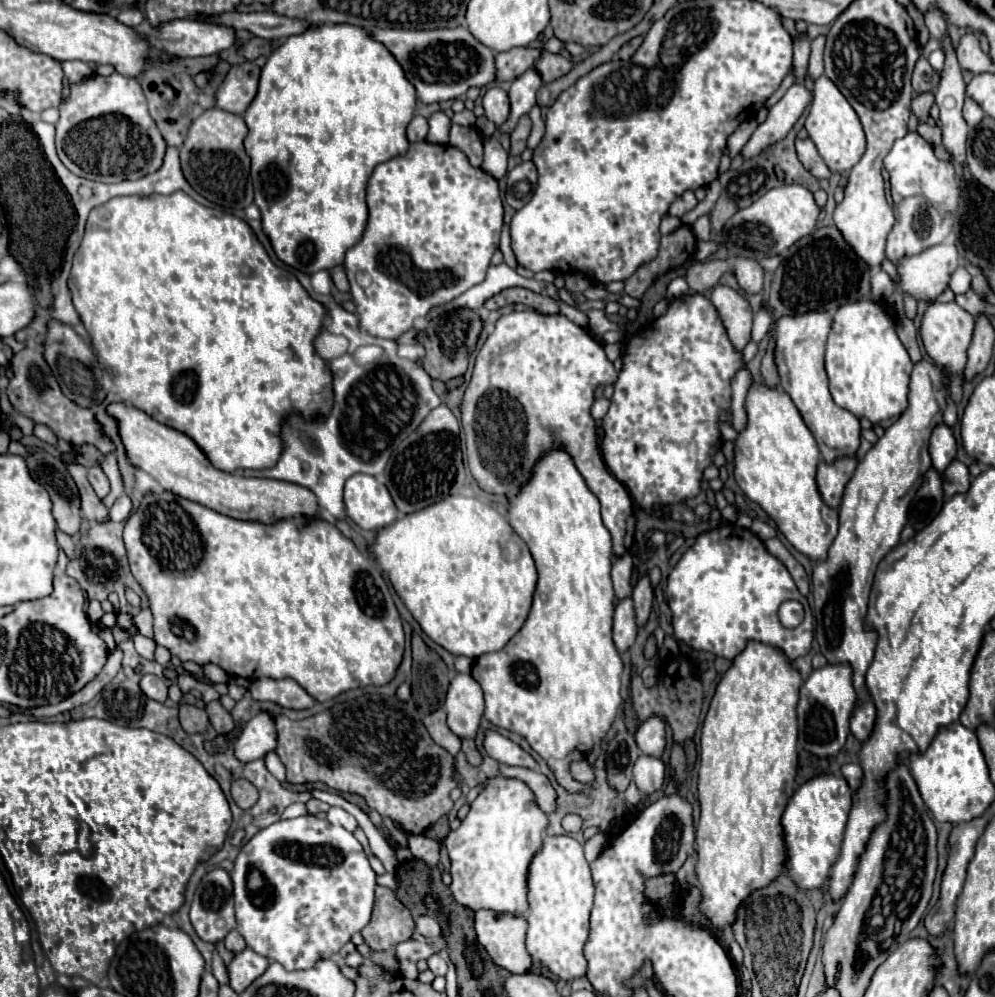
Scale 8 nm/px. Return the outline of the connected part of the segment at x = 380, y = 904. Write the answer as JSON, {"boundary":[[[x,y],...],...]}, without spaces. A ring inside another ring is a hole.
{"boundary":[[[376,887],[376,903],[370,923],[362,929],[366,943],[374,951],[390,951],[398,943],[410,939],[414,919],[410,911],[386,887]]]}

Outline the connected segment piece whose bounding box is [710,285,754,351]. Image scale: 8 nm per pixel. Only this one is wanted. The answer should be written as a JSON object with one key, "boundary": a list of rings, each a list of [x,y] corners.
{"boundary":[[[716,285],[710,291],[710,301],[718,311],[718,317],[728,333],[728,339],[736,351],[740,351],[750,341],[752,311],[748,301],[726,285]]]}

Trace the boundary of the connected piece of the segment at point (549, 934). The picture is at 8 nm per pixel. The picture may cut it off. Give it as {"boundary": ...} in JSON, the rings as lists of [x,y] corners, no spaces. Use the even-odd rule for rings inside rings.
{"boundary":[[[546,835],[542,851],[530,863],[528,903],[530,907],[526,913],[526,949],[532,955],[532,959],[538,959],[562,981],[586,977],[588,961],[584,957],[584,945],[590,935],[594,883],[590,875],[590,865],[584,857],[584,849],[576,839],[568,835]]]}

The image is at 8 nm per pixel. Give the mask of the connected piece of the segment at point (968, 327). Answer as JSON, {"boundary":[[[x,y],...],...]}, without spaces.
{"boundary":[[[954,301],[952,303],[930,303],[922,317],[920,335],[922,335],[928,355],[940,367],[944,367],[950,373],[962,373],[966,367],[966,359],[968,359],[972,329],[974,329],[974,317],[968,311],[964,311],[962,307],[958,307]]]}

